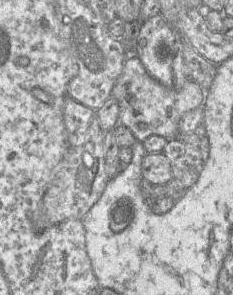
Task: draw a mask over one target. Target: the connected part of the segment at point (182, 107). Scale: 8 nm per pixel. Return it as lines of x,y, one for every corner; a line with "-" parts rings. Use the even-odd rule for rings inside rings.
128,55
112,89
111,97
119,103
119,124
129,128
136,140
143,142
151,135
162,136
167,140
177,138
182,116
203,105
206,91
191,79
180,89
167,88
149,75
136,55

